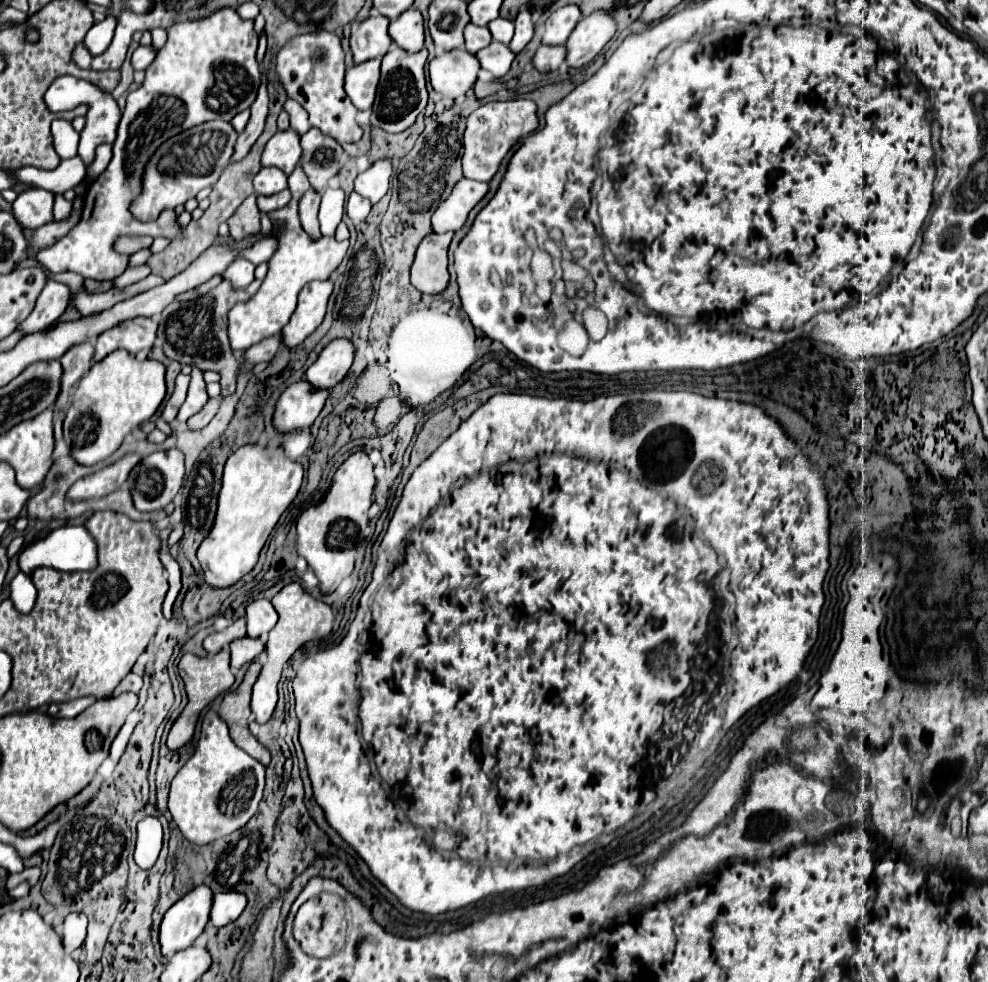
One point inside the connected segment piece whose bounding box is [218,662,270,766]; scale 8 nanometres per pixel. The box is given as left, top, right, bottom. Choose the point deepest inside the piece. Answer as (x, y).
(235, 708)

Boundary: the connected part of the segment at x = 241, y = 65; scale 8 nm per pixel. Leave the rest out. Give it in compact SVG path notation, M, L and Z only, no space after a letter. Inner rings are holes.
M220 8L202 20L172 24L164 48L160 48L156 60L146 68L142 86L128 94L114 142L114 156L108 168L89 185L84 200L88 205L83 208L82 220L58 244L39 251L36 260L52 274L76 272L84 278L114 280L128 268L130 260L128 254L114 250L118 238L166 236L174 240L180 234L174 210L162 210L158 220L152 222L142 222L130 212L130 204L142 194L142 172L150 156L170 136L208 120L230 122L238 112L252 106L260 86L256 48L258 34L254 20L242 20L232 8ZM216 72L222 72L222 78Z

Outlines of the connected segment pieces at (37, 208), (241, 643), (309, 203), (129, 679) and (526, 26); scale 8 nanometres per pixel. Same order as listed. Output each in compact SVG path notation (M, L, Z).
M28 188L12 204L14 216L26 228L40 228L42 224L52 222L52 202L54 202L52 192Z
M238 638L230 644L232 652L232 668L238 670L244 664L250 664L254 658L258 658L264 652L264 642L260 638Z
M312 188L308 192L304 192L304 196L300 198L298 206L300 206L300 222L302 228L312 236L312 238L320 238L320 230L318 230L318 206L320 206L320 194L314 192Z
M130 672L118 686L116 686L116 690L110 694L110 698L114 698L114 696L120 696L122 692L138 692L142 688L142 676L138 676L138 674L134 674L134 672Z
M524 8L524 10L520 10L520 14L518 14L518 18L514 20L514 24L516 24L516 32L514 32L514 38L512 38L512 42L510 42L510 50L514 52L514 54L518 54L520 50L524 50L524 46L532 40L532 36L534 36L534 22L532 22L532 14Z

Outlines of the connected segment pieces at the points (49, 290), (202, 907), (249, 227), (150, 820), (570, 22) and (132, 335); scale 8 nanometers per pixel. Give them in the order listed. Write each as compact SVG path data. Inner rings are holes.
M52 278L46 280L46 288L42 288L34 310L18 326L18 330L24 334L46 330L50 324L54 324L64 314L64 310L68 306L68 296L70 296L68 286L64 286Z
M196 886L164 914L160 924L160 946L166 958L192 946L204 932L210 920L212 902L214 892L208 886Z
M256 194L248 196L248 200L232 214L228 224L232 238L244 238L248 234L260 232L260 210L256 206Z
M146 816L138 822L138 840L134 860L140 868L152 868L162 848L162 824L154 816Z
M566 4L562 8L558 8L556 12L550 14L550 18L546 20L546 30L542 36L542 44L564 44L570 36L570 32L574 30L574 26L578 24L582 12L576 4Z
M134 318L134 320L124 320L112 330L102 332L96 340L96 354L94 360L100 362L104 356L110 352L124 348L132 356L136 356L142 350L152 350L156 342L156 332L158 332L158 322L152 318Z

